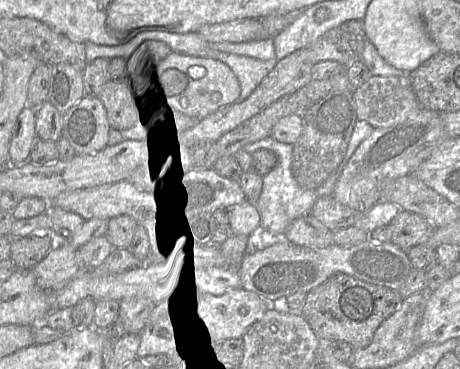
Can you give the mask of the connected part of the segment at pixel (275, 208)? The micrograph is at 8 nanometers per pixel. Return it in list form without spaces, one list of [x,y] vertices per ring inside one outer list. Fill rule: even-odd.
[[[268,136],[247,144],[243,148],[243,150],[249,154],[261,149],[273,151],[278,159],[275,168],[263,176],[262,192],[260,198],[256,202],[256,207],[261,216],[261,226],[258,231],[260,232],[263,246],[266,247],[281,239],[285,239],[284,232],[289,224],[297,218],[310,215],[310,211],[319,197],[332,196],[339,173],[336,169],[316,189],[304,189],[297,183],[292,173],[293,144],[283,143],[274,139],[272,136]]]

